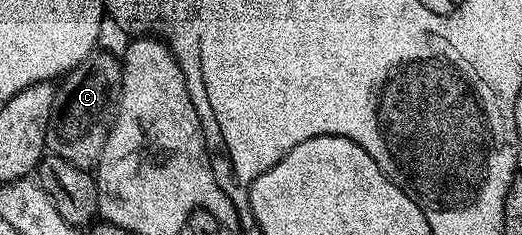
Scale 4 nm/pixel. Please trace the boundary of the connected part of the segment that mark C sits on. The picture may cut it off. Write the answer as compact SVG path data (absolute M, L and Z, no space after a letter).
M97 49L85 57L75 69L63 76L62 82L64 84L59 84L56 92L56 100L52 106L46 137L44 138L44 146L51 154L62 157L66 161L85 169L95 168L96 164L100 162L106 145L106 137L110 133L112 123L116 120L116 107L120 104L121 66L121 60L117 56L115 59L110 52Z

